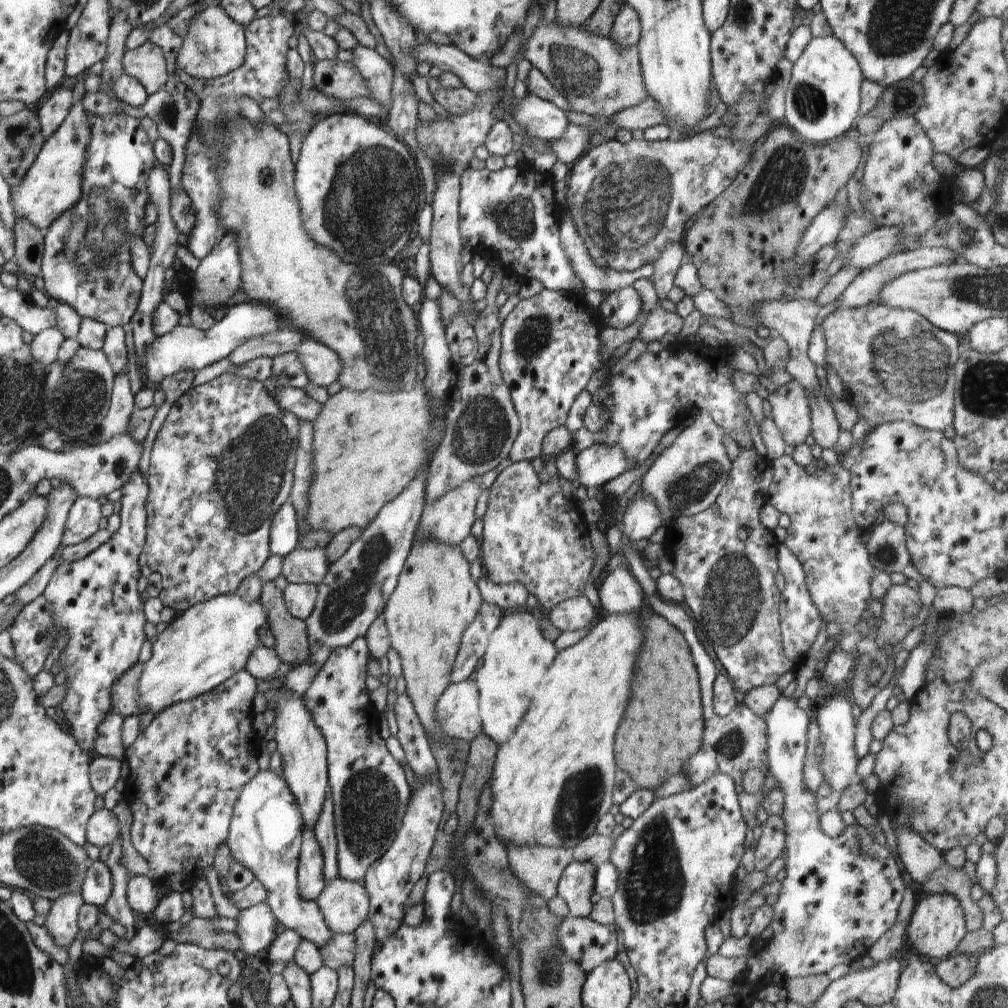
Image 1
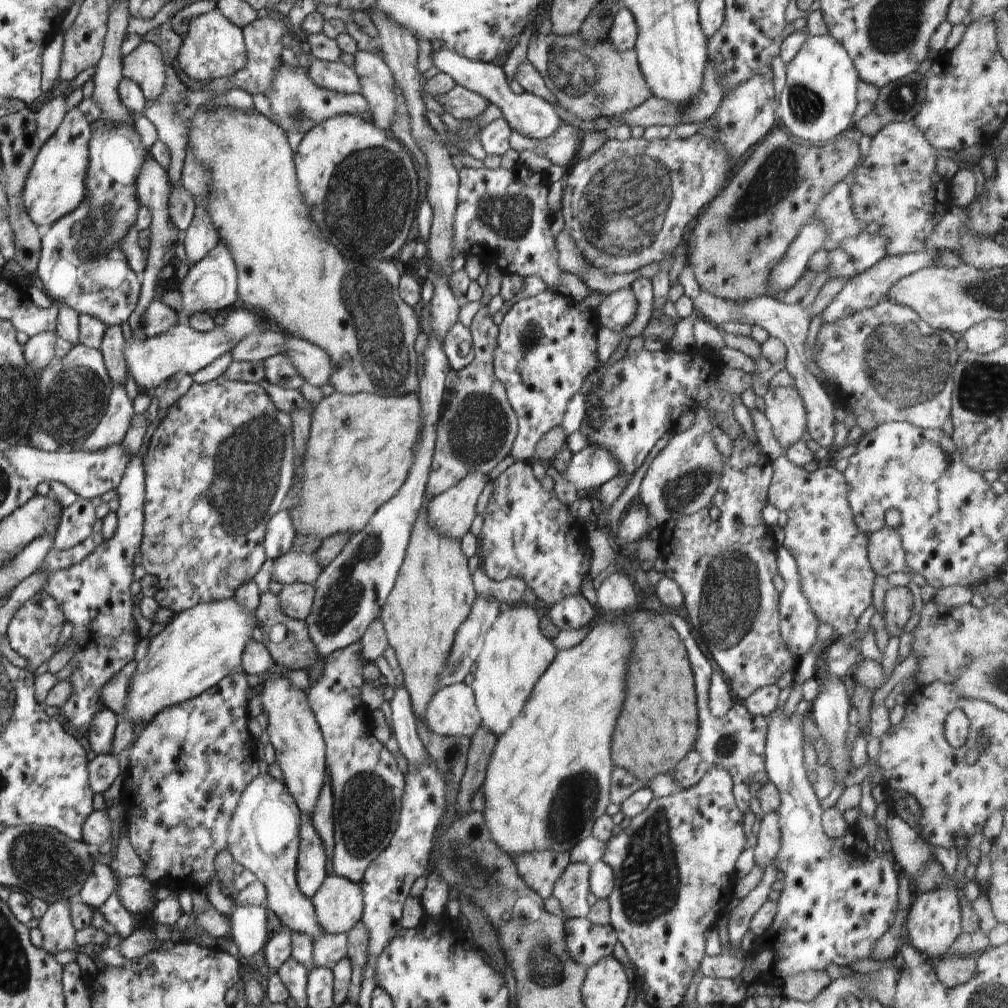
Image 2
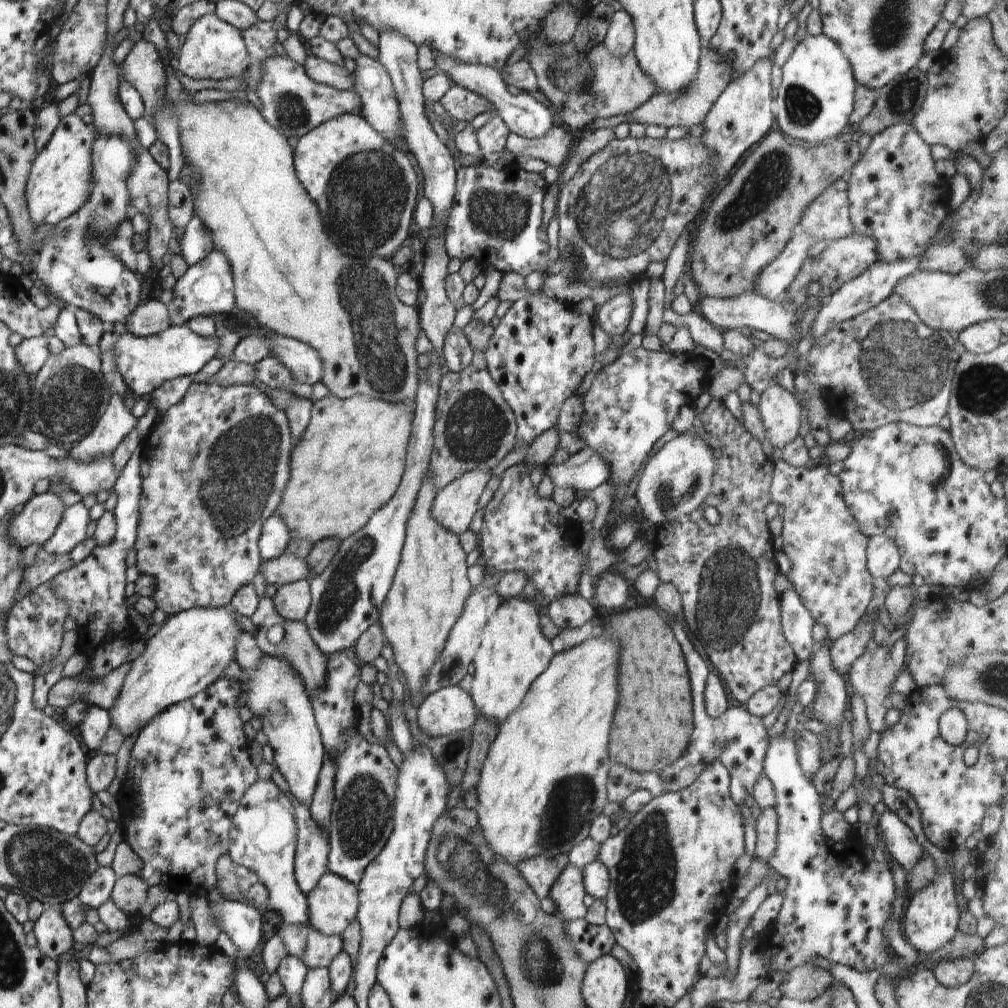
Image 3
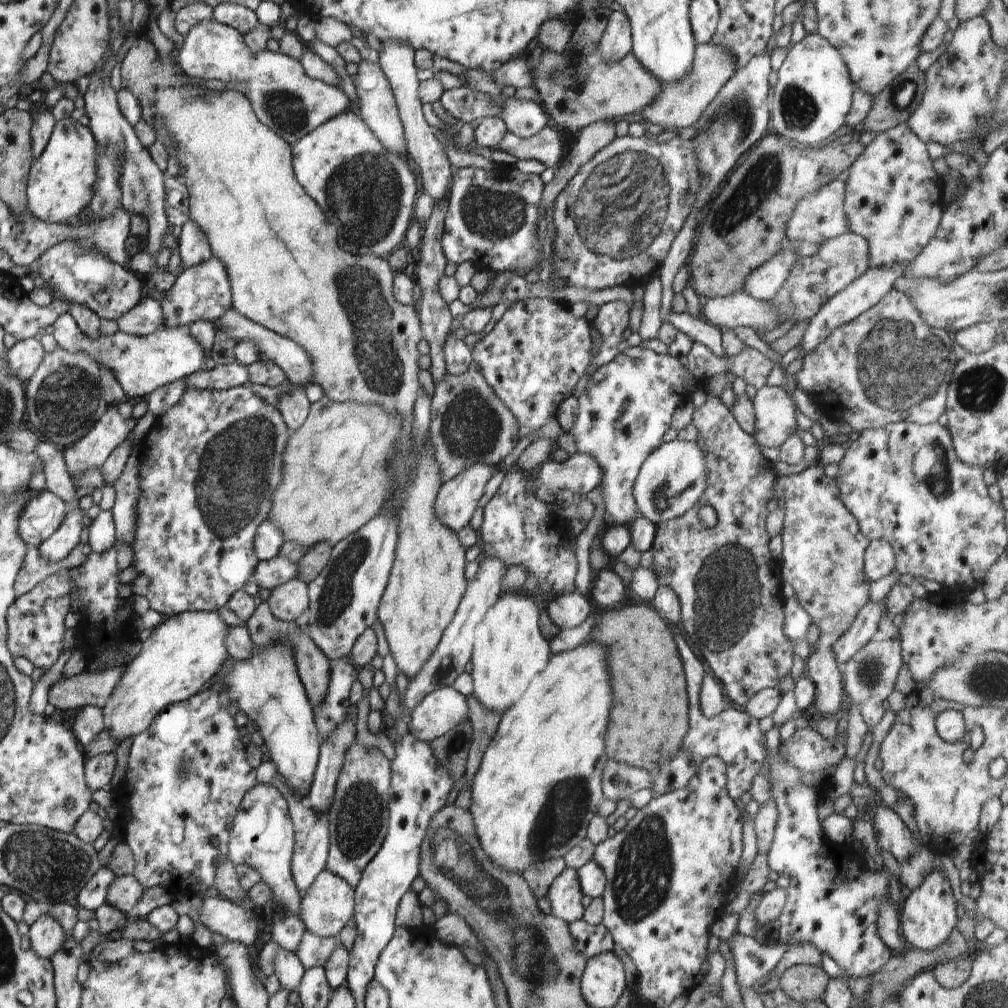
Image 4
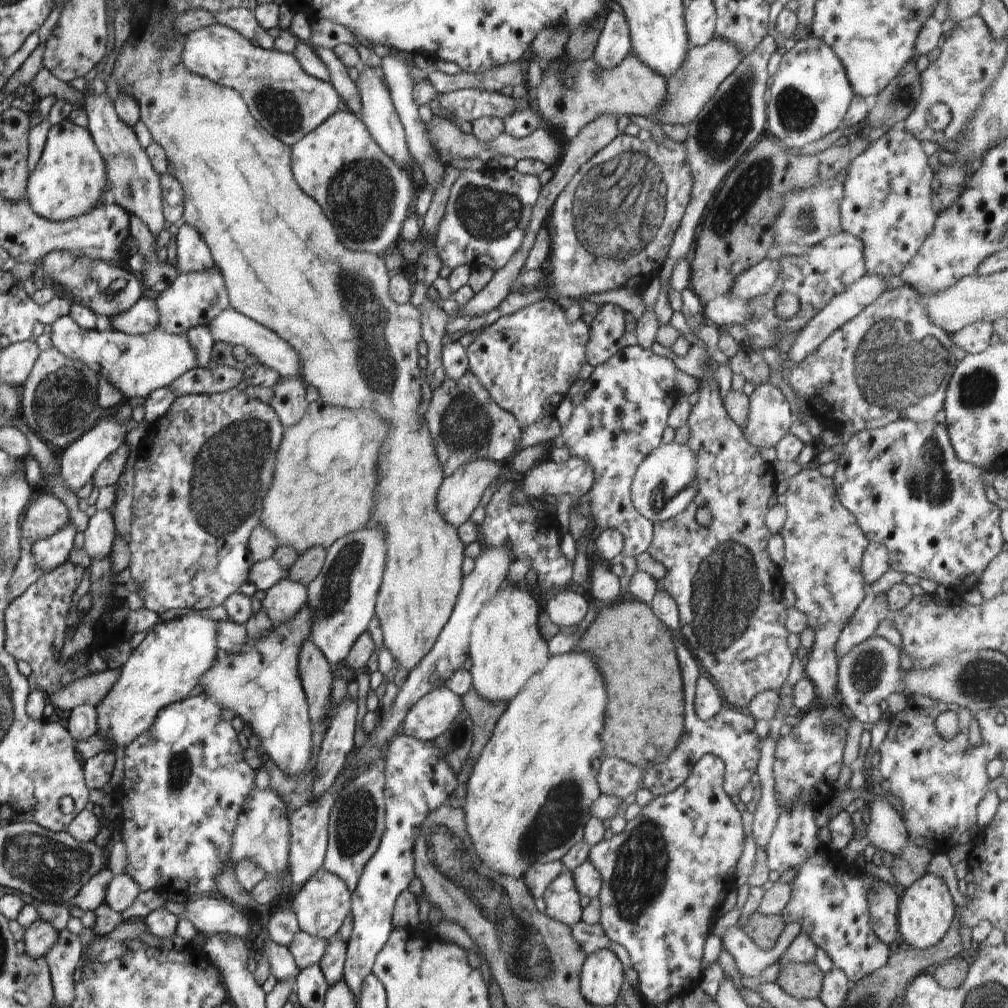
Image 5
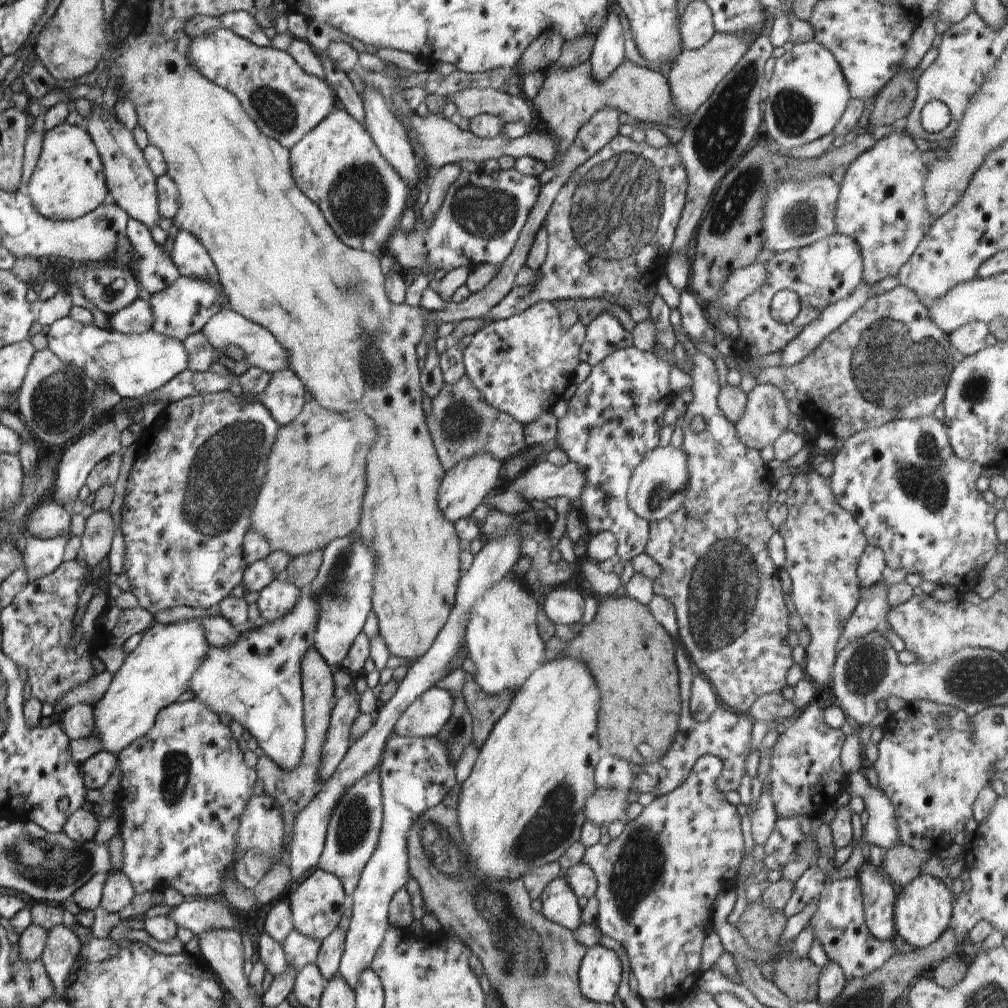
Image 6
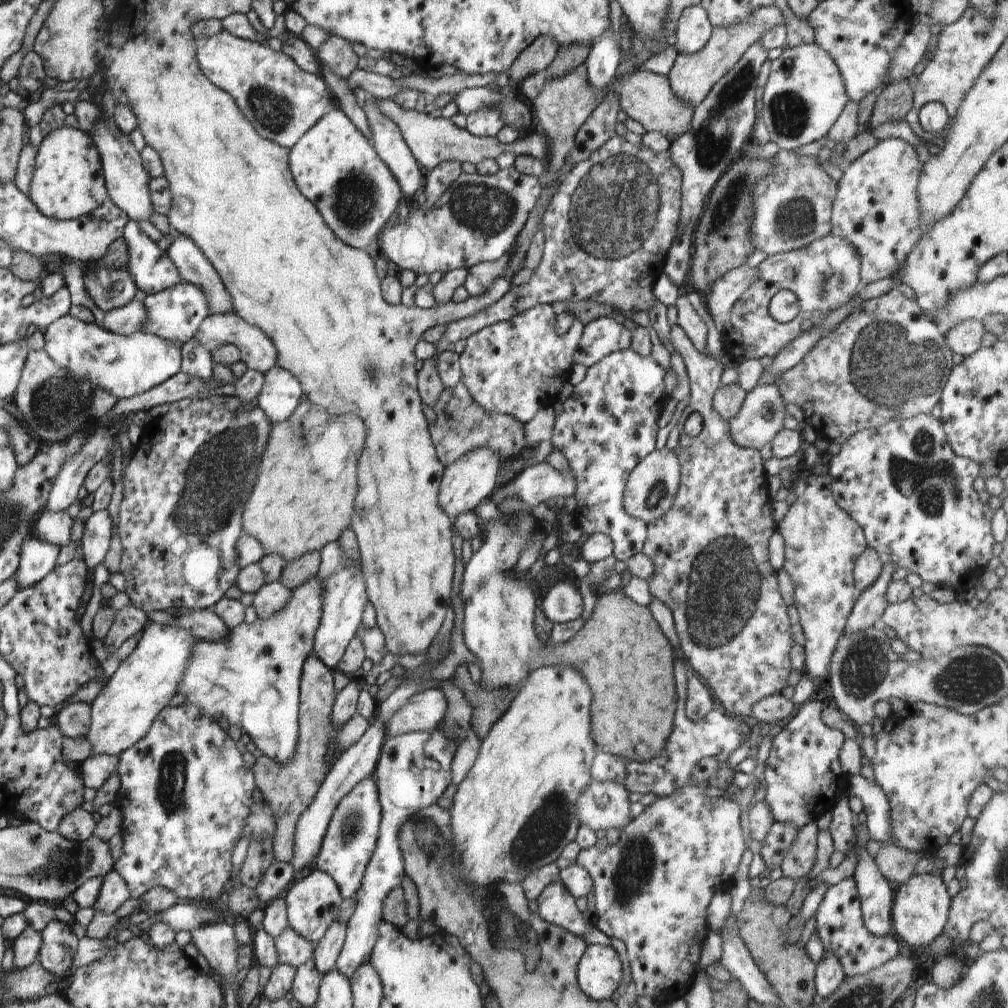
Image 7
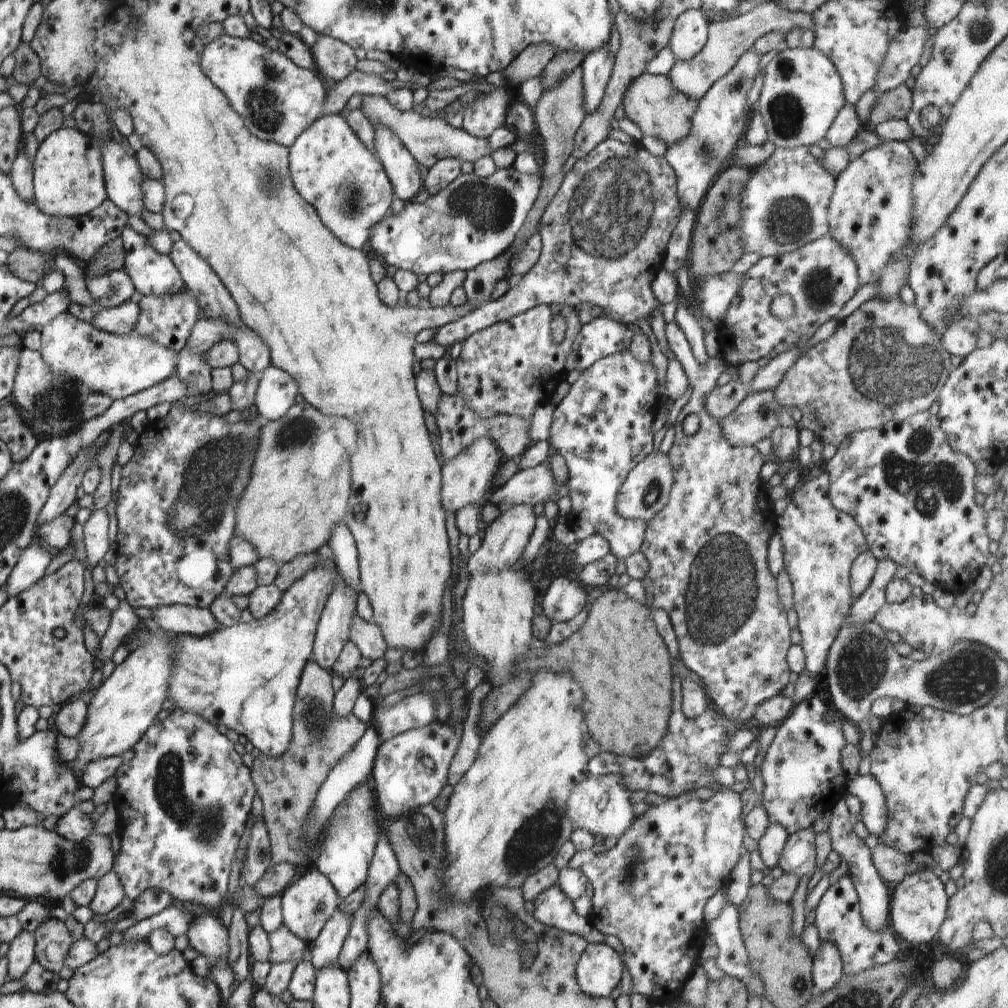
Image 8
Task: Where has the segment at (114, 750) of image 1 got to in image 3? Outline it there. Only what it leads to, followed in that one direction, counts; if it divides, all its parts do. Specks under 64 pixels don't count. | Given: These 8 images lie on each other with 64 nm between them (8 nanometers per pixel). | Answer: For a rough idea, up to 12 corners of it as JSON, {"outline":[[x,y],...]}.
{"outline":[[90,706],[77,726],[95,753],[112,726],[104,708]]}

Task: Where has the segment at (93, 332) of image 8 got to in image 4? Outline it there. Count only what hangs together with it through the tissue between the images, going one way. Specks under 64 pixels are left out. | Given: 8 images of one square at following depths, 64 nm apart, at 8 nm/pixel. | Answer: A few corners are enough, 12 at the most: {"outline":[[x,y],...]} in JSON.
{"outline":[[68,312],[51,333],[94,352],[128,399],[198,372],[206,352],[189,326],[90,338]]}

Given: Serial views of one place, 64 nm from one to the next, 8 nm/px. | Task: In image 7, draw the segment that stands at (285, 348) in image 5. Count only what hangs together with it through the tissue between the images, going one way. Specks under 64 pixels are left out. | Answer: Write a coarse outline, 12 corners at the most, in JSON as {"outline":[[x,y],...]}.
{"outline":[[236,313],[211,314],[194,338],[210,350],[239,347],[240,361],[265,374],[276,348]]}

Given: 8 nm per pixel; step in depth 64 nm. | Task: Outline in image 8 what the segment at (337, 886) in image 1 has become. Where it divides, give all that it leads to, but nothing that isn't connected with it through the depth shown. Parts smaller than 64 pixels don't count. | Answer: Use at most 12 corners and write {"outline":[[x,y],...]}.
{"outline":[[318,870],[280,895],[282,922],[310,945],[340,899]]}

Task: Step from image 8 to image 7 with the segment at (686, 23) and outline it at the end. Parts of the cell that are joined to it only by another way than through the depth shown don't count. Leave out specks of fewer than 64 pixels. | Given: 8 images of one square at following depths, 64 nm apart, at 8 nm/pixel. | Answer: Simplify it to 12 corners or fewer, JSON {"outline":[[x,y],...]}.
{"outline":[[702,5],[678,19],[674,48],[694,54],[713,26]]}

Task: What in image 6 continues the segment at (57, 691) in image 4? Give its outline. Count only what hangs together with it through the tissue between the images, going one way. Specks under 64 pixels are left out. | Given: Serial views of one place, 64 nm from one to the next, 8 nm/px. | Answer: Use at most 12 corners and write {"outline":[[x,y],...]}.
{"outline":[[108,671],[66,692],[63,710],[80,703],[94,706],[114,675]]}

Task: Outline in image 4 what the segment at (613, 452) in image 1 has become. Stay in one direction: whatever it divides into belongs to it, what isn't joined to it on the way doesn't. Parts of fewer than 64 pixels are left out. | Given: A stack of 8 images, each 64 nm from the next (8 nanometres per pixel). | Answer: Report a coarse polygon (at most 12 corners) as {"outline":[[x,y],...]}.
{"outline":[[590,454],[565,462],[550,458],[529,474],[530,490],[541,486],[585,496],[602,482]]}

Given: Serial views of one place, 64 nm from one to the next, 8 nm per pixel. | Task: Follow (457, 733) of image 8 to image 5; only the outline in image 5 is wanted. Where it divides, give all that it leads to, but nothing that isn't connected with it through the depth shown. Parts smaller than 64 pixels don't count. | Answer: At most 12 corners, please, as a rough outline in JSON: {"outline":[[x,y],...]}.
{"outline":[[398,734],[384,760],[385,830],[351,899],[343,980],[357,1001],[415,877],[412,846],[456,772]]}

